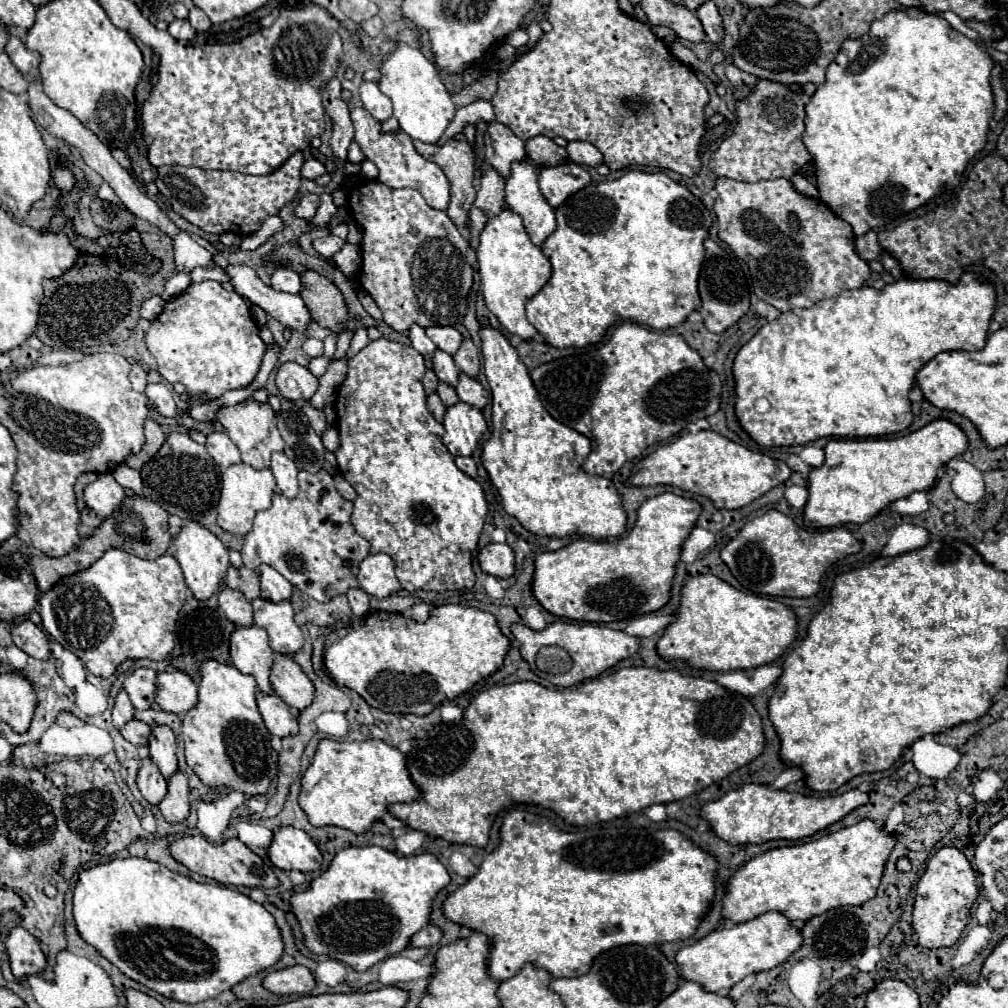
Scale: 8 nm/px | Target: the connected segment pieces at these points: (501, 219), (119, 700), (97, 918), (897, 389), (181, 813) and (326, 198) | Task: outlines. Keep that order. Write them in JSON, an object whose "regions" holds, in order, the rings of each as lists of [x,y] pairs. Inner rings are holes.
{"regions":[[[[503,208],[499,216],[487,220],[481,232],[481,242],[477,246],[477,260],[481,290],[487,308],[511,334],[523,336],[525,340],[533,338],[537,330],[529,324],[525,316],[525,302],[535,296],[551,278],[551,262],[545,258],[541,248],[531,242],[517,212],[511,212],[511,208]]],[[[119,690],[117,698],[115,698],[115,706],[113,706],[113,724],[115,724],[115,728],[121,730],[133,718],[133,712],[135,712],[135,708],[133,708],[127,692]]],[[[137,856],[115,858],[79,872],[73,890],[73,916],[81,938],[127,978],[185,1004],[219,996],[247,976],[273,966],[283,954],[279,928],[261,904],[227,886],[195,882],[193,878]]],[[[965,272],[959,280],[959,286],[953,286],[945,280],[897,280],[893,284],[887,284],[883,290],[875,290],[871,286],[863,286],[857,290],[845,290],[837,298],[821,300],[813,308],[805,310],[791,310],[787,314],[781,314],[777,320],[767,322],[735,356],[733,362],[733,376],[735,376],[735,416],[741,428],[759,444],[759,446],[801,446],[819,438],[827,436],[841,436],[841,438],[879,438],[879,436],[891,436],[895,432],[905,430],[913,422],[911,414],[911,402],[909,402],[909,390],[915,386],[915,374],[919,368],[923,368],[931,358],[935,358],[939,352],[947,350],[981,350],[987,340],[987,328],[991,322],[991,316],[995,312],[995,288],[987,282],[977,280],[971,272]],[[759,398],[767,398],[771,404],[769,410],[765,410],[763,402]]],[[[177,770],[167,784],[167,794],[159,802],[159,810],[165,820],[181,822],[189,816],[189,780],[183,770]]],[[[321,194],[319,198],[321,198],[321,206],[317,208],[317,214],[313,216],[313,224],[315,226],[327,224],[331,220],[331,216],[337,212],[337,208],[335,208],[335,204],[331,200],[331,194]]]]}

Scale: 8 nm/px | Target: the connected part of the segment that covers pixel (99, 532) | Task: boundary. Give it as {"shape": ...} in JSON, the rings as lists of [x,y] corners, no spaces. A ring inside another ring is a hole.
{"shape":[[[127,492],[123,502],[119,504],[119,508],[115,508],[115,512],[109,518],[105,518],[101,522],[101,526],[97,526],[95,532],[89,538],[85,538],[73,552],[69,552],[67,556],[61,556],[61,558],[51,558],[45,554],[35,554],[31,558],[31,570],[37,578],[37,584],[41,586],[41,590],[49,590],[61,576],[69,576],[69,574],[89,568],[95,560],[99,560],[103,556],[103,552],[107,548],[119,548],[119,550],[135,554],[143,560],[155,560],[155,558],[163,556],[167,552],[167,546],[171,544],[167,518],[169,518],[169,514],[153,500]]]}

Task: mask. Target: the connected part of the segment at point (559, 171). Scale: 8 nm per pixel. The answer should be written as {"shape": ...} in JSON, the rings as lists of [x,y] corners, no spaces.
{"shape":[[[563,162],[553,168],[543,168],[539,174],[539,188],[547,202],[557,208],[567,196],[591,184],[589,172],[575,162]]]}

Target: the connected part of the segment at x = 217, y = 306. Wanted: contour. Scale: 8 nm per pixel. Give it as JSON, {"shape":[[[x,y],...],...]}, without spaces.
{"shape":[[[205,280],[201,284],[189,284],[189,288],[171,298],[165,304],[165,310],[151,322],[151,328],[147,330],[147,348],[157,360],[157,372],[171,384],[179,382],[187,388],[189,394],[207,394],[211,398],[217,398],[225,394],[227,390],[235,390],[241,386],[247,386],[259,366],[261,356],[265,354],[265,344],[259,338],[259,328],[251,318],[251,310],[245,304],[245,300],[237,292],[227,292],[219,282]]]}

